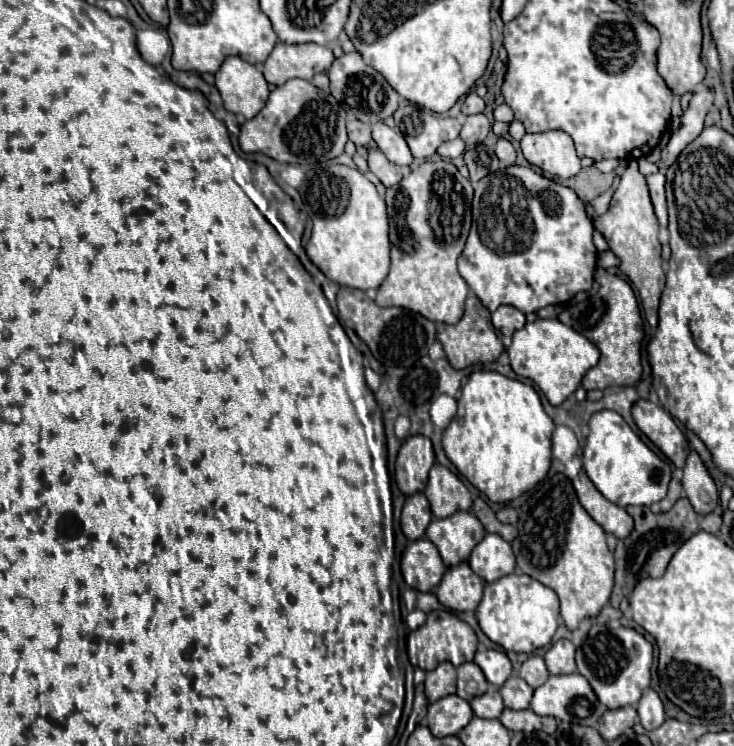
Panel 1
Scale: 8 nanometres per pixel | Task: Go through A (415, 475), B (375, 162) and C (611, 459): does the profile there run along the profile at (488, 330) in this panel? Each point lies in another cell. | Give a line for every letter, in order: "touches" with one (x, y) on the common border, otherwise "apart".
A: apart
B: apart
C: apart

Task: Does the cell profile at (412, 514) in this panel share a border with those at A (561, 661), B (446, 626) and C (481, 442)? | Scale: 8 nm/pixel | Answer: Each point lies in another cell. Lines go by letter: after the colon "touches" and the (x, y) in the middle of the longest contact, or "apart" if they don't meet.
A: apart
B: apart
C: apart

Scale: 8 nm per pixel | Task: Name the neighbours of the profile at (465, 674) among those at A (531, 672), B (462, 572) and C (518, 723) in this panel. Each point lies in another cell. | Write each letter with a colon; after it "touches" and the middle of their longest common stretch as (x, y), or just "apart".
A: apart
B: apart
C: apart

